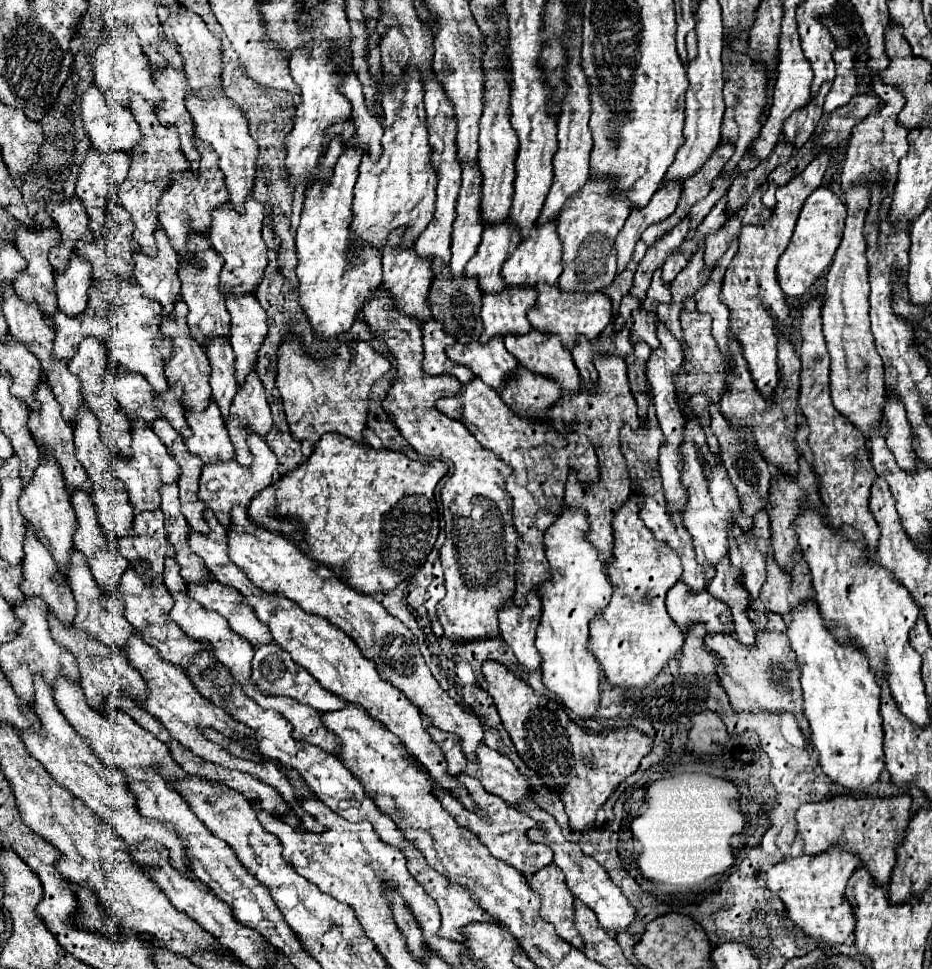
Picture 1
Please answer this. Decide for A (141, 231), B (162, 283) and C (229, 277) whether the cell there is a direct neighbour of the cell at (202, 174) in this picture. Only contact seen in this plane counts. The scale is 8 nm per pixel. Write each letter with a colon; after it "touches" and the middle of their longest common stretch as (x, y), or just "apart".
A: touches (164, 191)
B: touches (169, 240)
C: touches (210, 214)

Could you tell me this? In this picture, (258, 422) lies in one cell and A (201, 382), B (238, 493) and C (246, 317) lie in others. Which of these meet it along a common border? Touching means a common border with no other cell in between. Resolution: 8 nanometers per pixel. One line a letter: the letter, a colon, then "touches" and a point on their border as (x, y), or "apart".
A: apart
B: touches (248, 445)
C: touches (246, 375)

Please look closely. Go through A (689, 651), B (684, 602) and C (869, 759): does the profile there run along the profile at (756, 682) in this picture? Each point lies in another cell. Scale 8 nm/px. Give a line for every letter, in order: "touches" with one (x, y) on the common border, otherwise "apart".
A: touches (713, 653)
B: touches (721, 632)
C: touches (799, 680)

